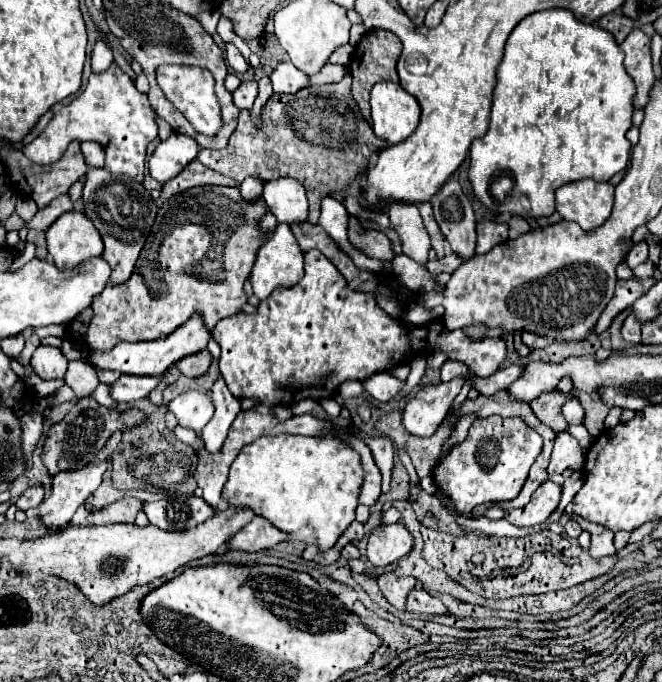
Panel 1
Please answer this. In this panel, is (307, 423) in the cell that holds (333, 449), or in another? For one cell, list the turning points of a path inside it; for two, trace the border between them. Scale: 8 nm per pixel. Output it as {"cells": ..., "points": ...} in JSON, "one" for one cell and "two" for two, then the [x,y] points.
{"cells":"two","points":[[236,458],[243,448],[246,448],[260,437],[268,435],[332,436],[333,438],[341,439],[361,459],[364,478],[358,495],[359,505]]}

